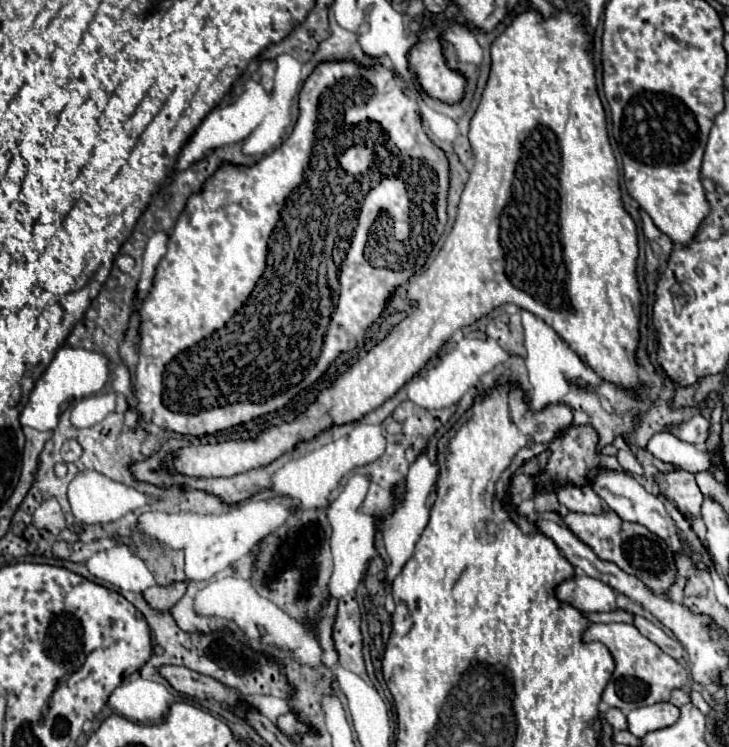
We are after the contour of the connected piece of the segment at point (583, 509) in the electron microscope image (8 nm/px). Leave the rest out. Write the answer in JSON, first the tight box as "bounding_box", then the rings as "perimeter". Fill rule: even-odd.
{"bounding_box":[558,487,604,513],"perimeter":[[[558,487],[560,503],[574,513],[602,513],[604,503],[592,487]]]}

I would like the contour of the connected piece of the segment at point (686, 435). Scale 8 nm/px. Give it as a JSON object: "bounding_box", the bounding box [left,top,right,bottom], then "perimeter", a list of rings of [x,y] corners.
{"bounding_box":[670,415,710,445],"perimeter":[[[696,415],[692,417],[690,421],[682,423],[680,427],[670,427],[670,431],[680,437],[682,441],[688,441],[688,443],[694,443],[694,445],[702,445],[706,443],[708,439],[708,433],[710,433],[710,421],[704,419],[702,415]]]}

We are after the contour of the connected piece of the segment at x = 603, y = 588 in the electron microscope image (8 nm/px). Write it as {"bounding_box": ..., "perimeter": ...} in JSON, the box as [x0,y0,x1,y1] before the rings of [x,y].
{"bounding_box":[556,575,618,613],"perimeter":[[[578,575],[560,583],[556,587],[556,595],[582,613],[608,613],[618,609],[618,593],[608,583],[586,575]]]}

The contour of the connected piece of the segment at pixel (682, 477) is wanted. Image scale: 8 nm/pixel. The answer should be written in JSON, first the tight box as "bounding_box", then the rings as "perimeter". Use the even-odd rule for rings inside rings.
{"bounding_box":[660,469,704,515],"perimeter":[[[678,469],[678,471],[666,473],[666,481],[668,481],[668,489],[660,489],[660,493],[680,511],[686,511],[690,515],[700,515],[704,497],[696,485],[694,475]]]}

